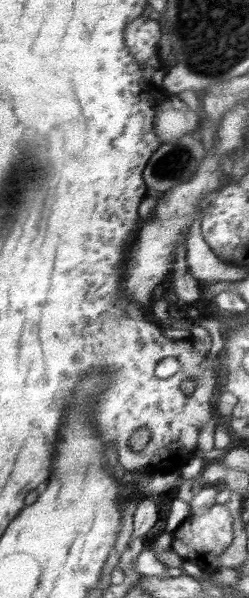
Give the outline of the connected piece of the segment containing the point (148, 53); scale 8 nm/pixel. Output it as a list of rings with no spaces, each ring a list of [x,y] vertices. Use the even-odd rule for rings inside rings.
[[[138,17],[124,29],[124,44],[140,67],[145,67],[148,59],[158,57],[158,43],[162,33],[158,21],[148,17]]]

